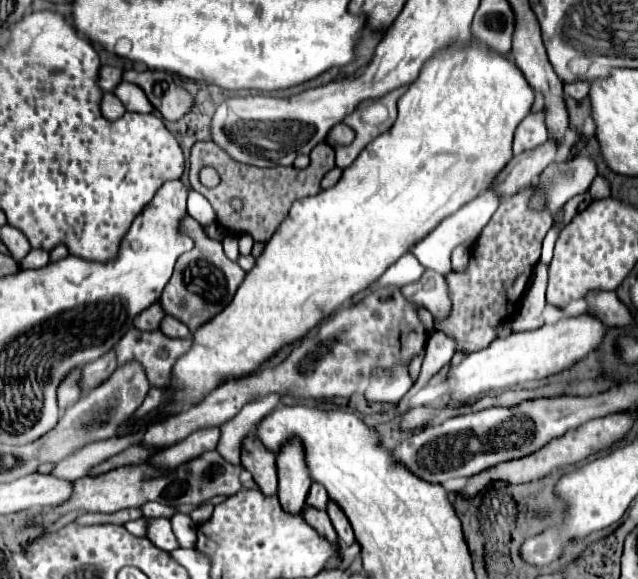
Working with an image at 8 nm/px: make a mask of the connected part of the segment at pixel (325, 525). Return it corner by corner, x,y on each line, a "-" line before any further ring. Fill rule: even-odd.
306,507
306,517
304,519
306,519
306,523
310,527
314,527
318,531
320,537
324,537
324,539
328,539
332,543
338,541
338,535
336,535
336,531
332,527
332,521
330,521
330,517
328,517
326,511
318,511
318,509

